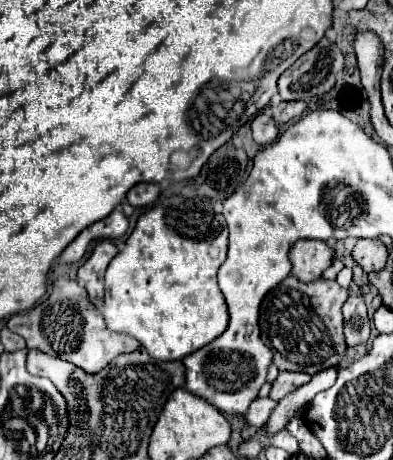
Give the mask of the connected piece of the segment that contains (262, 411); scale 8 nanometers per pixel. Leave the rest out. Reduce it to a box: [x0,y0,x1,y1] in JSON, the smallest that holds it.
[244,398,276,428]

